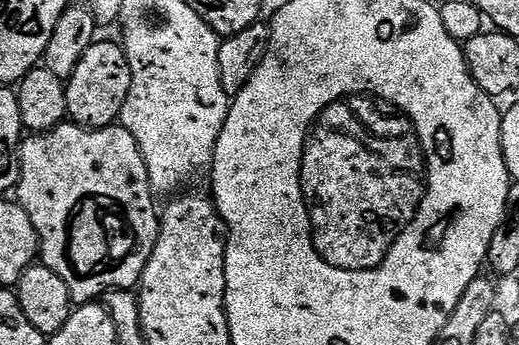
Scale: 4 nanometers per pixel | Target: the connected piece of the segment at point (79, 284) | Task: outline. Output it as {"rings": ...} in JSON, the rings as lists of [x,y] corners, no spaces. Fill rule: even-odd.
{"rings":[[[67,120],[54,130],[47,130],[45,134],[31,133],[23,141],[18,151],[16,201],[24,208],[24,212],[28,212],[28,220],[32,220],[38,233],[41,265],[56,272],[56,276],[60,276],[60,280],[64,280],[64,284],[68,284],[68,292],[75,303],[93,303],[95,300],[101,299],[107,290],[134,290],[141,282],[144,268],[152,256],[152,248],[156,248],[160,210],[159,207],[154,207],[156,195],[150,188],[148,169],[141,158],[140,148],[137,147],[137,142],[131,132],[126,131],[123,126],[115,124],[99,130],[86,130],[83,126],[75,126],[73,122]]]}

